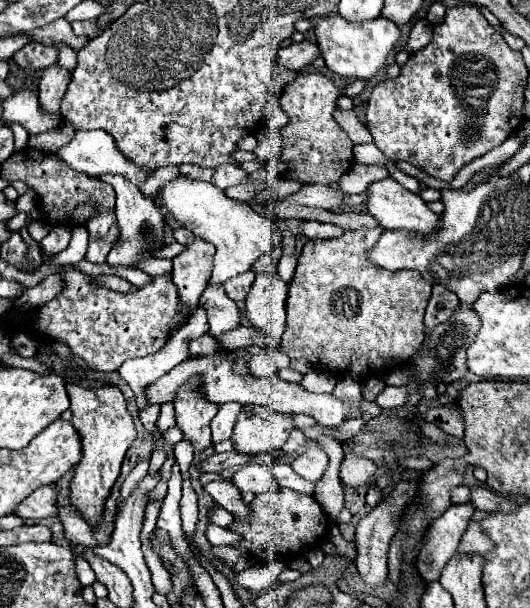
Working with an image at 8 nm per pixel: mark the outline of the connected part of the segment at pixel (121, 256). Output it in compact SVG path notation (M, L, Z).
M108 175L100 177L106 183L110 183L116 191L116 223L120 229L118 235L118 245L114 245L108 253L108 265L110 267L136 267L138 261L142 259L152 259L158 249L162 249L164 243L164 215L160 213L160 207L148 197L144 197L136 185L130 181L124 181L124 177Z

